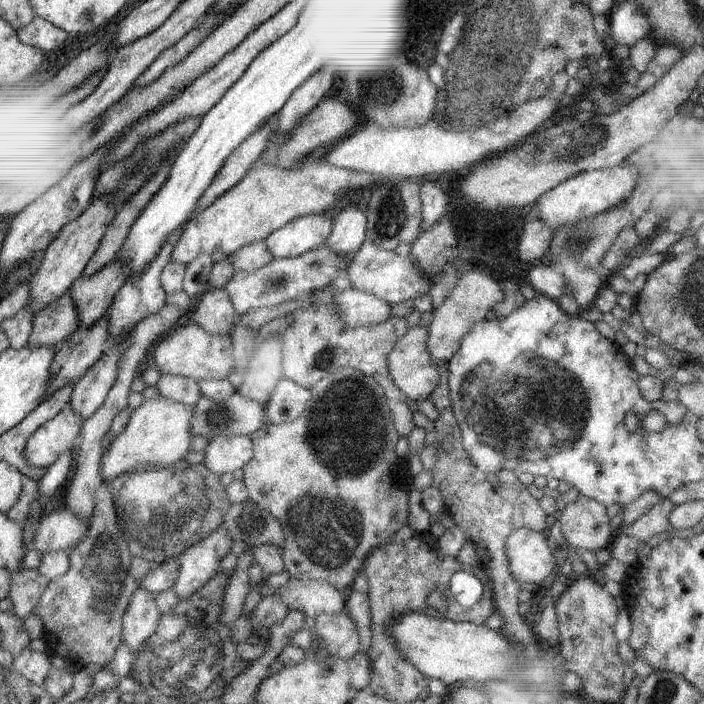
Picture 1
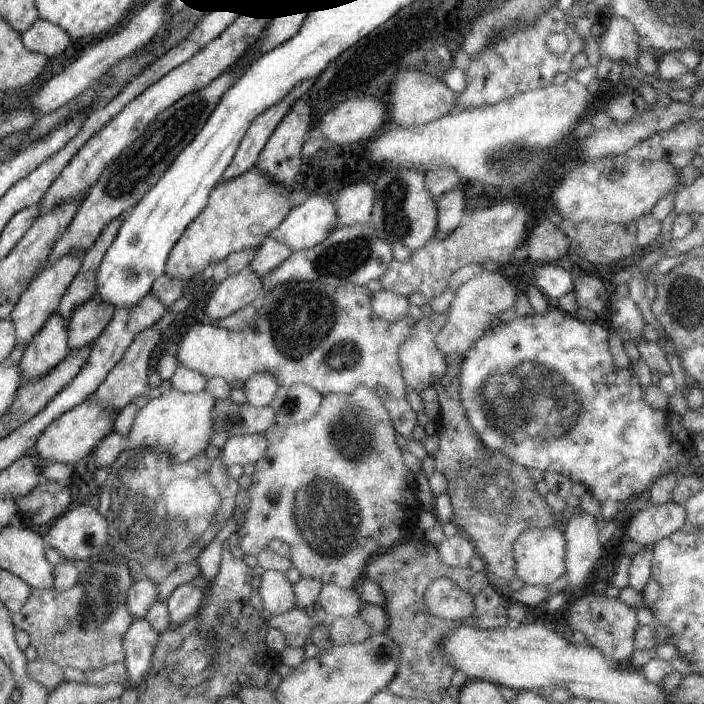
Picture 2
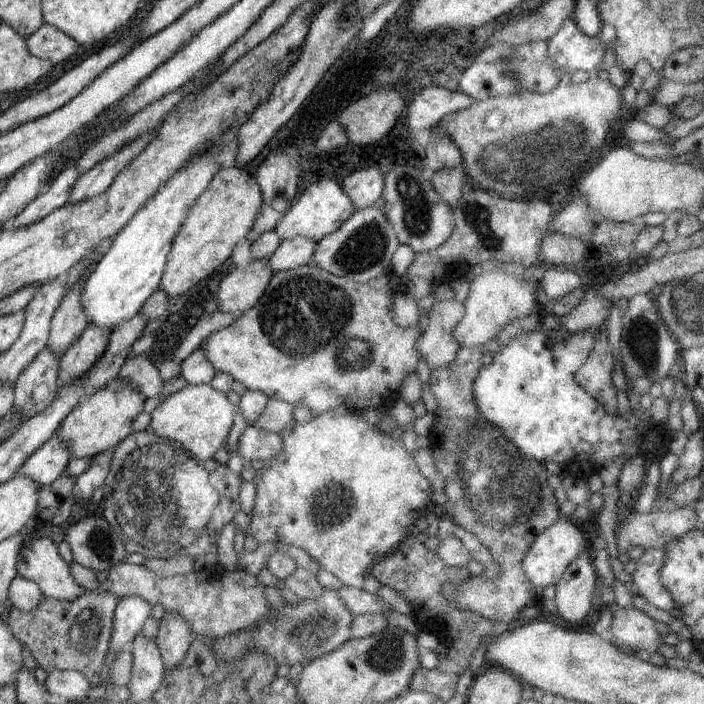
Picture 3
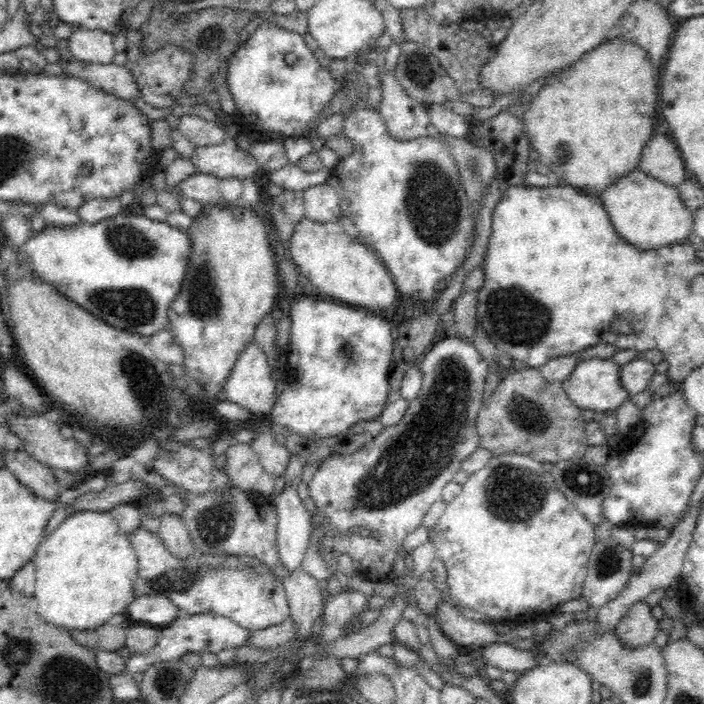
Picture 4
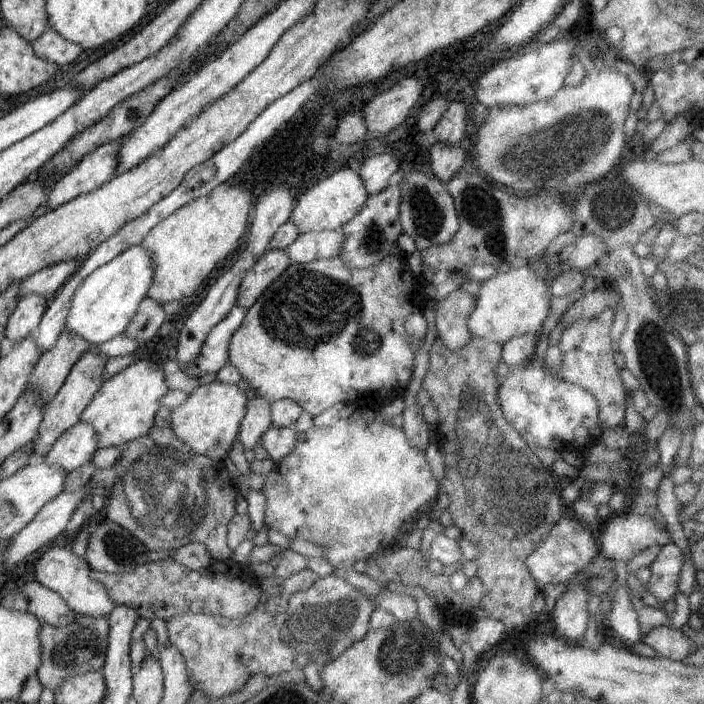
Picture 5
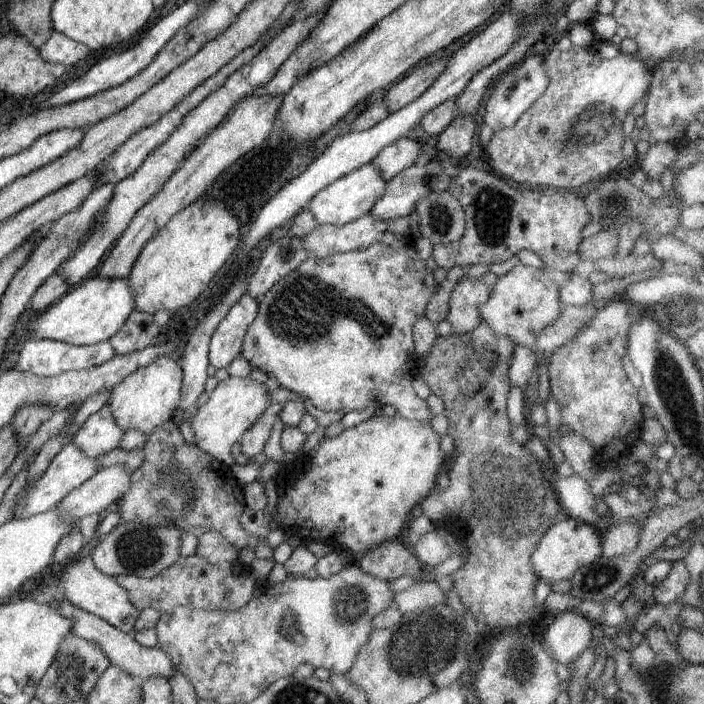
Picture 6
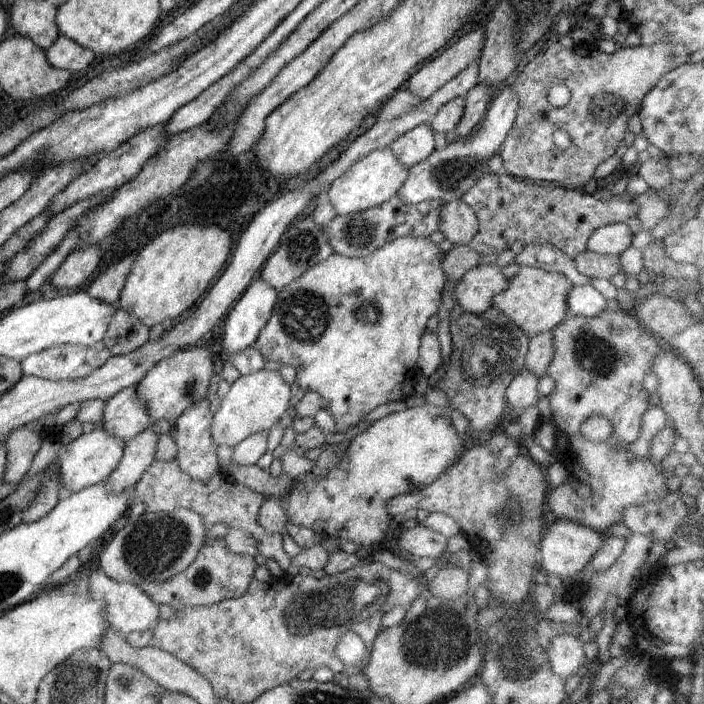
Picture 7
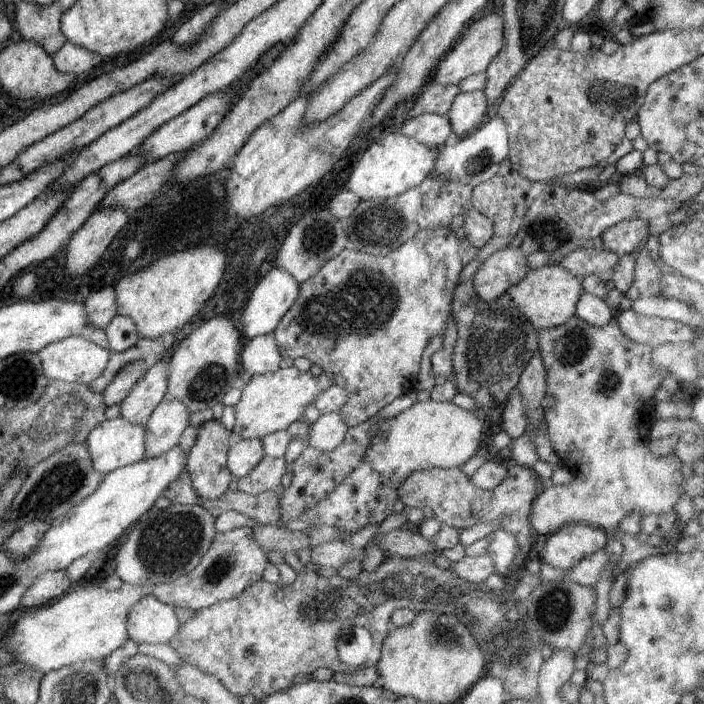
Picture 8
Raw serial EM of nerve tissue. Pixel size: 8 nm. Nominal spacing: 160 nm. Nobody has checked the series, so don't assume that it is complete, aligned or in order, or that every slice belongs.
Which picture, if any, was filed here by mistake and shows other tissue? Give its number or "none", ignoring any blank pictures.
4

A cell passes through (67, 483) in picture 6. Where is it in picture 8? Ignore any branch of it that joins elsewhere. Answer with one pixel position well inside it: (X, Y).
(115, 444)

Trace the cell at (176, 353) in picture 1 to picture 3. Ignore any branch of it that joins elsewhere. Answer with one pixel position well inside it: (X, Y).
(314, 340)

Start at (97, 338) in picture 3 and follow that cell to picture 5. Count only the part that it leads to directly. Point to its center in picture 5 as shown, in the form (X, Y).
(85, 379)

